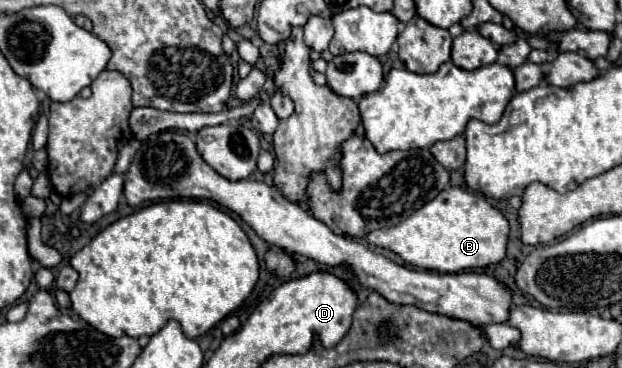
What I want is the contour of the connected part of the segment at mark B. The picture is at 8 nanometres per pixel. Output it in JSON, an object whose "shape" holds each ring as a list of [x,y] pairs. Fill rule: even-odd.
{"shape":[[[446,187],[438,197],[422,205],[398,225],[374,229],[366,239],[376,247],[394,251],[414,267],[438,273],[462,273],[466,269],[488,267],[504,259],[508,221],[484,197],[462,187]]]}

